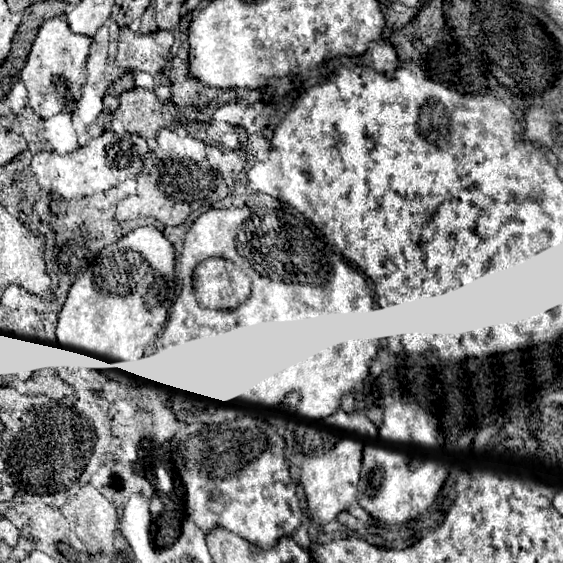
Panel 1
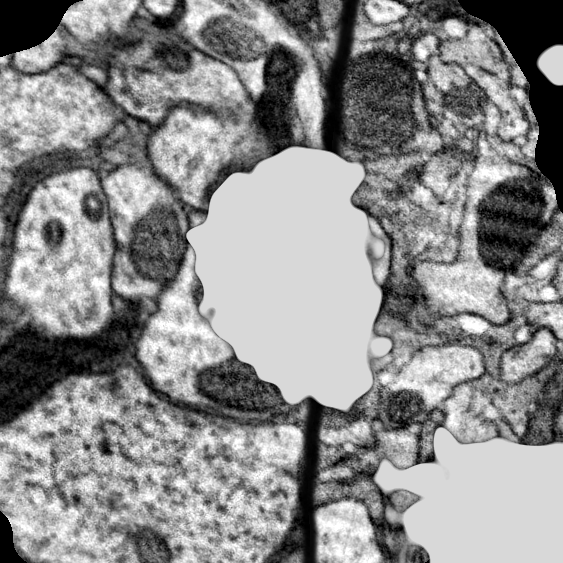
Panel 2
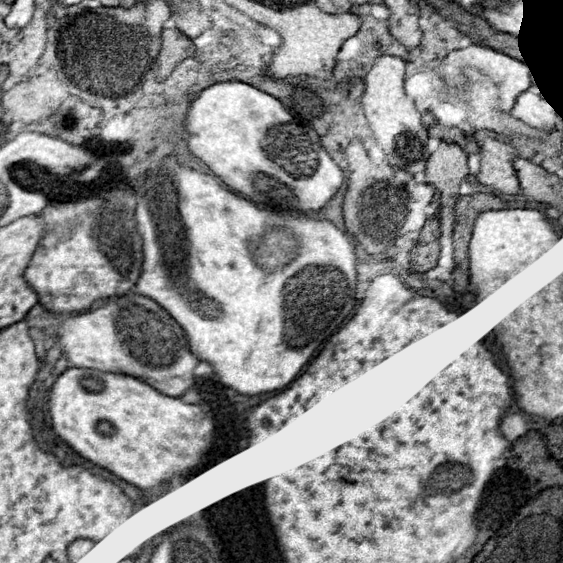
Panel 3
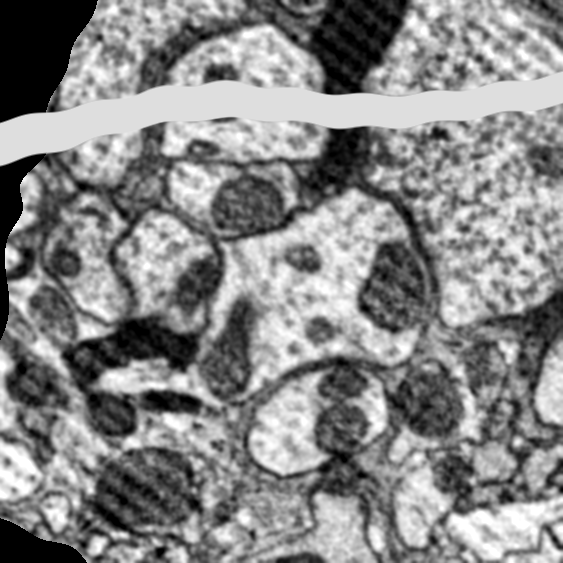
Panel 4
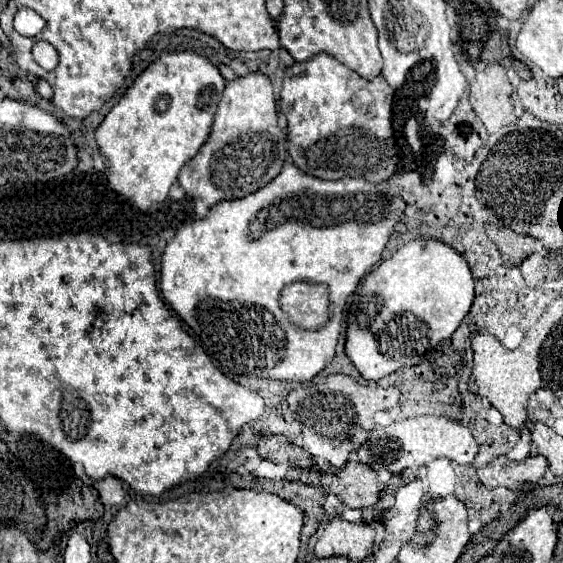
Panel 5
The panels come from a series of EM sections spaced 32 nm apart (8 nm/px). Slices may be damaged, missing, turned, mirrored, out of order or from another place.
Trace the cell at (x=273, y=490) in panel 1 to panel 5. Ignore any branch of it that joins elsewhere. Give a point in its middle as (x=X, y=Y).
(x=339, y=127)

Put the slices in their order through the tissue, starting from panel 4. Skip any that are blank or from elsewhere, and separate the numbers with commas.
4, 2, 3, 5, 1

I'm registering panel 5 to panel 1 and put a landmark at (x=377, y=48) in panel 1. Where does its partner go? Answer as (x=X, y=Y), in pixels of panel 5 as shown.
(x=117, y=501)

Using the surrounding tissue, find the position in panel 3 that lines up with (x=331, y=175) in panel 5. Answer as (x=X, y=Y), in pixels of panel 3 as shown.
(x=139, y=242)

